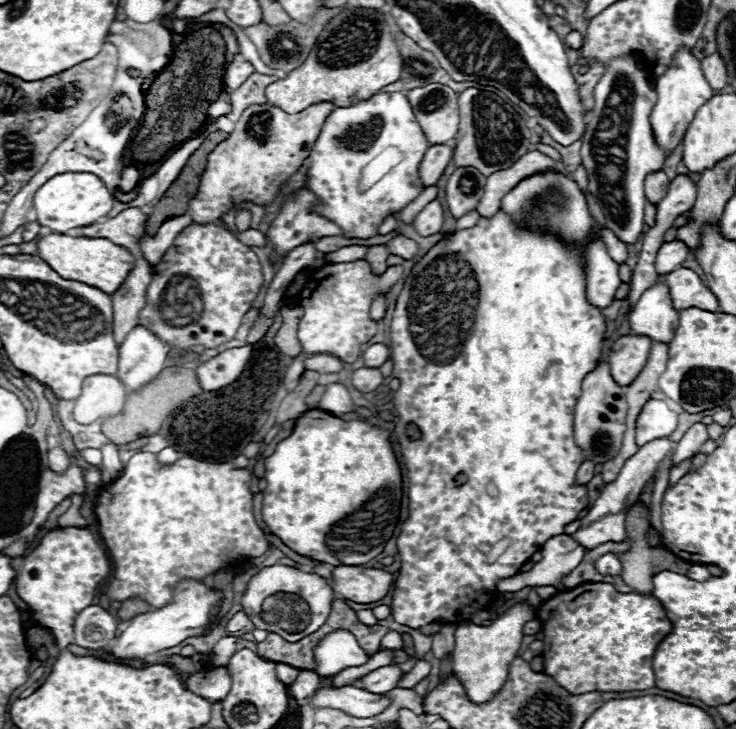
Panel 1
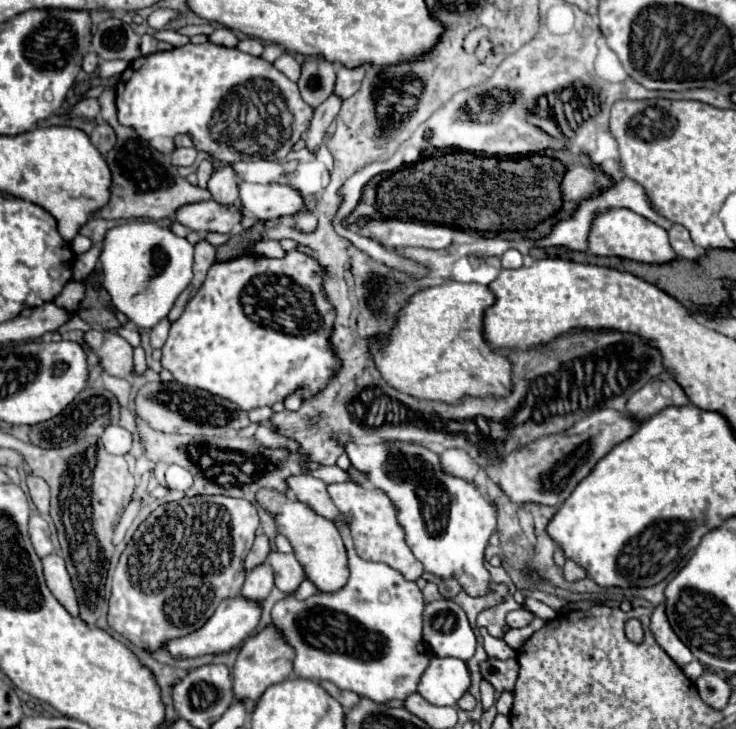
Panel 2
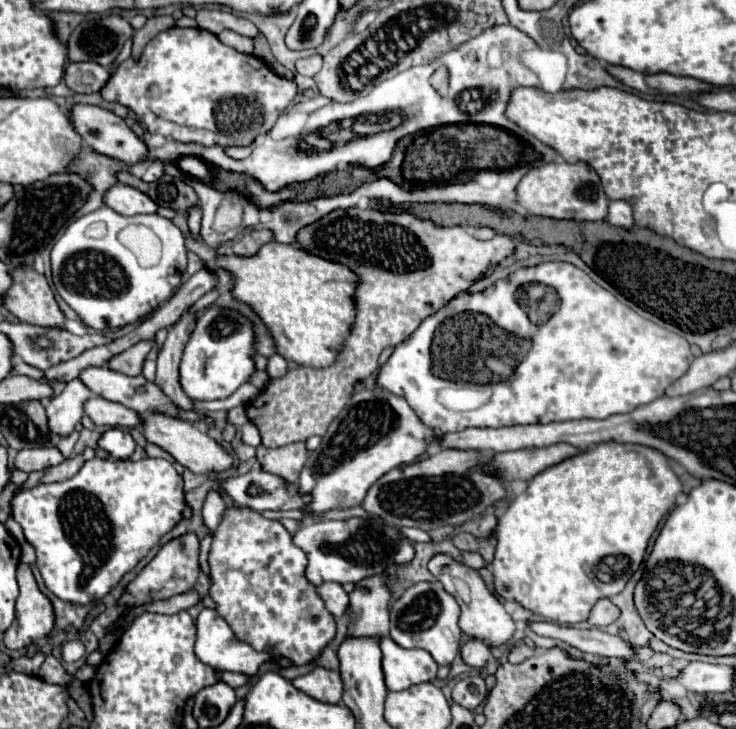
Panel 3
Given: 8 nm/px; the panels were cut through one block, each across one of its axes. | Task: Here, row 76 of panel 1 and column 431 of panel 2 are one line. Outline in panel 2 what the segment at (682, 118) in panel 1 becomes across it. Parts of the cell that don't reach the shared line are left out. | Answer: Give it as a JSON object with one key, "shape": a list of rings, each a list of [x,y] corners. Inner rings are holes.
{"shape":[[[430,658],[418,682],[418,694],[434,706],[456,706],[470,688],[466,662],[458,658]]]}

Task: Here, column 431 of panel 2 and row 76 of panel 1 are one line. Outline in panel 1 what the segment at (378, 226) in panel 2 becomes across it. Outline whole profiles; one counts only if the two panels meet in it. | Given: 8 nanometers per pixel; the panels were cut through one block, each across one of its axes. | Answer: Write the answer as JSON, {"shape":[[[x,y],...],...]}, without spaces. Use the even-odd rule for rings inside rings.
{"shape":[[[236,56],[236,58],[226,66],[224,86],[226,86],[228,90],[236,90],[252,72],[254,72],[254,66],[252,66],[250,62],[246,62],[244,58]]]}

